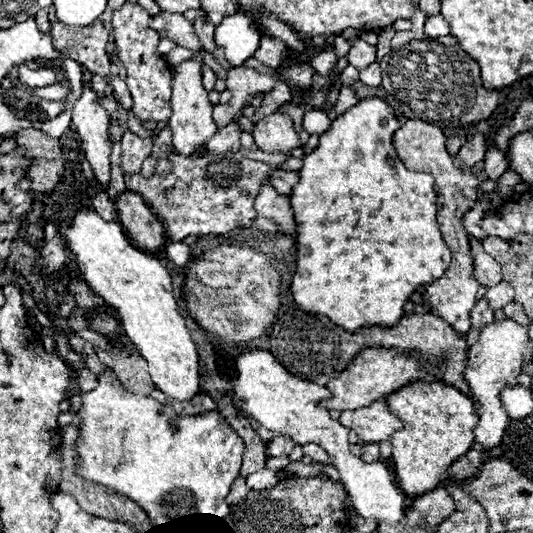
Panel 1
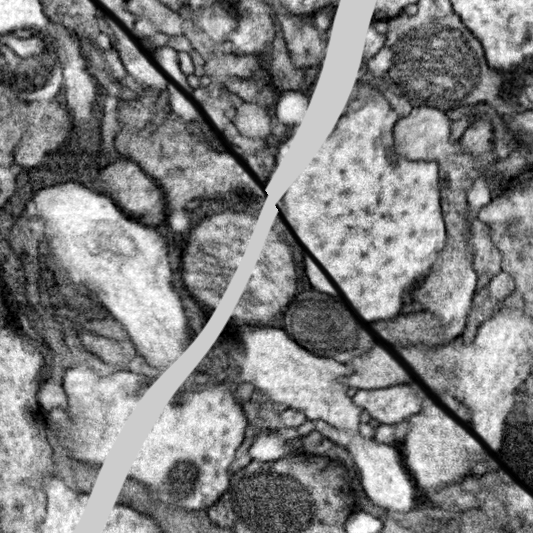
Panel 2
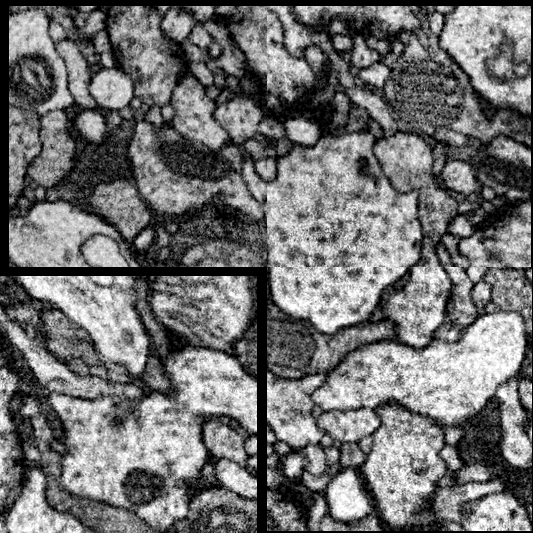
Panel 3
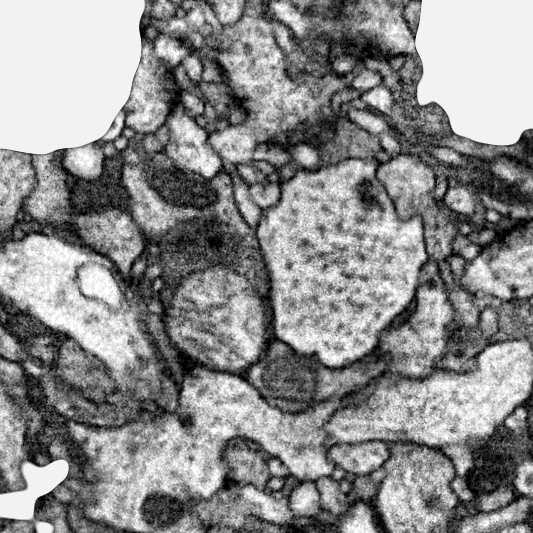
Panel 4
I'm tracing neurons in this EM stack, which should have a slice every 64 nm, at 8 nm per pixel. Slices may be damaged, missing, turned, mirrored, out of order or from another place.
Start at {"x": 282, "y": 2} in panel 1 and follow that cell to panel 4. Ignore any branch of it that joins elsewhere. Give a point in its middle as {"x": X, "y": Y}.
{"x": 364, "y": 15}

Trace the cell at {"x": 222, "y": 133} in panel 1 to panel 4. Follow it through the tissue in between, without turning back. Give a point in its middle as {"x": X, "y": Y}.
{"x": 282, "y": 111}

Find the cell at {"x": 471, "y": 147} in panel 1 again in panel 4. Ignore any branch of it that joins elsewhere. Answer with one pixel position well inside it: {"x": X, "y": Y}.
{"x": 459, "y": 198}

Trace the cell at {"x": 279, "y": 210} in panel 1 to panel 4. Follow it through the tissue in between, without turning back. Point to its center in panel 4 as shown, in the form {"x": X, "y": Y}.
{"x": 252, "y": 214}

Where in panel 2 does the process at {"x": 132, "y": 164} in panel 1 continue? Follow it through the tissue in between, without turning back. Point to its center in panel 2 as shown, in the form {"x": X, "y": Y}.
{"x": 136, "y": 115}

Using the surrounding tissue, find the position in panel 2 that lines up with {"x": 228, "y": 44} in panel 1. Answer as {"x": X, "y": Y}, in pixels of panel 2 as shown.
{"x": 205, "y": 28}

